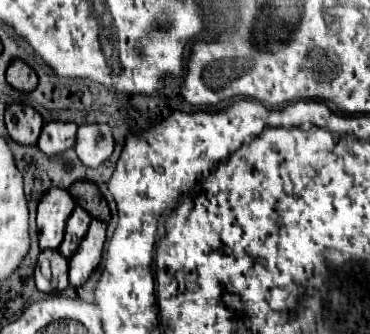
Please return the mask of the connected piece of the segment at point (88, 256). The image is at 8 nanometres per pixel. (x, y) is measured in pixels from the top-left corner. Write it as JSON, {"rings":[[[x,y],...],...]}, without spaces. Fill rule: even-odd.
{"rings":[[[92,220],[86,238],[82,240],[78,252],[68,260],[70,262],[70,286],[78,288],[86,284],[90,274],[98,268],[102,260],[102,248],[106,240],[106,224]]]}

